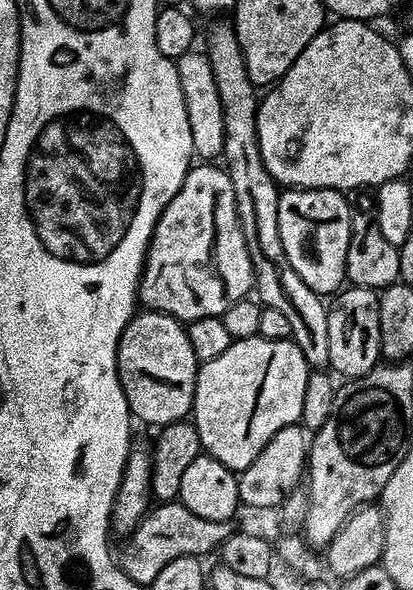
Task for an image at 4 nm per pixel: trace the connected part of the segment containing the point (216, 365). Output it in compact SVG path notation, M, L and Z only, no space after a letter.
M258 334L249 339L233 340L230 347L219 353L219 357L201 363L197 369L191 422L197 426L204 454L218 459L235 473L247 470L279 429L294 426L300 420L310 370L299 345L292 338L264 339Z

